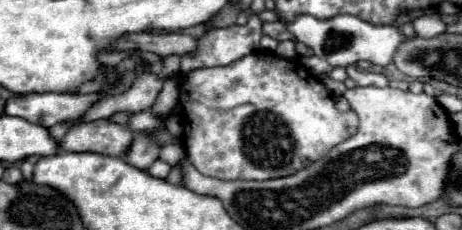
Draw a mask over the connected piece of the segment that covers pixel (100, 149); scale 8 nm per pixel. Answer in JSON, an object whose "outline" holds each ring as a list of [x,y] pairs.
{"outline":[[[109,118],[81,122],[69,128],[59,140],[63,152],[97,152],[107,156],[125,156],[131,148],[135,134],[123,126],[109,122]]]}

